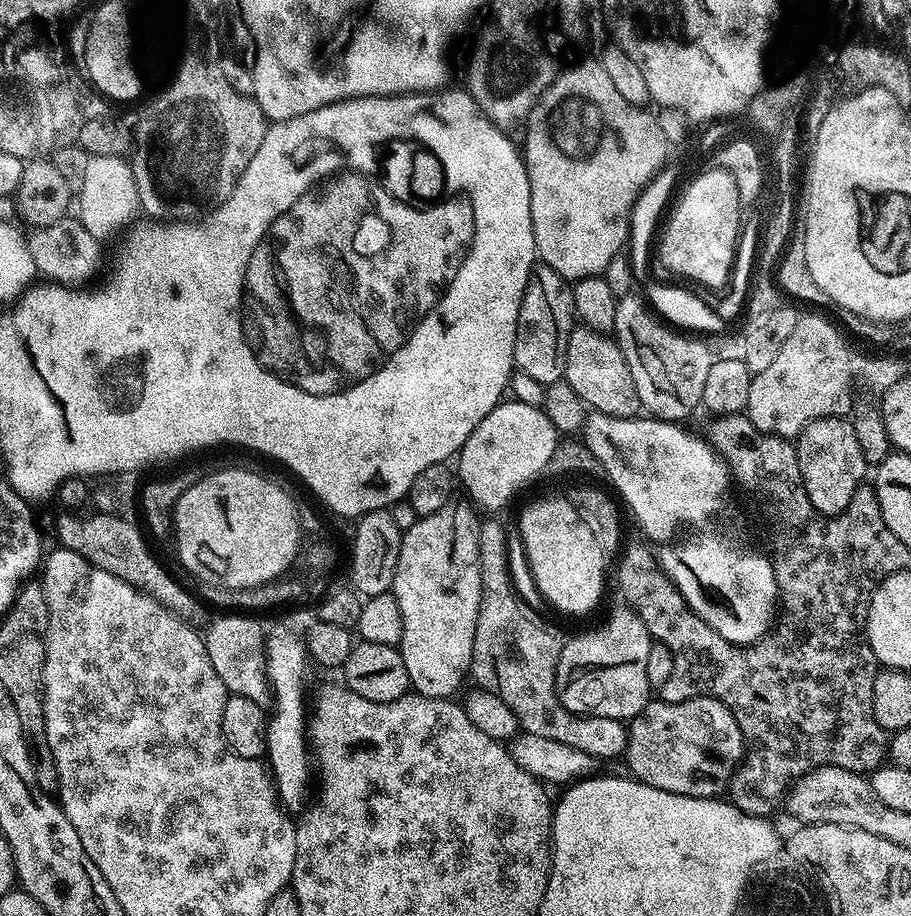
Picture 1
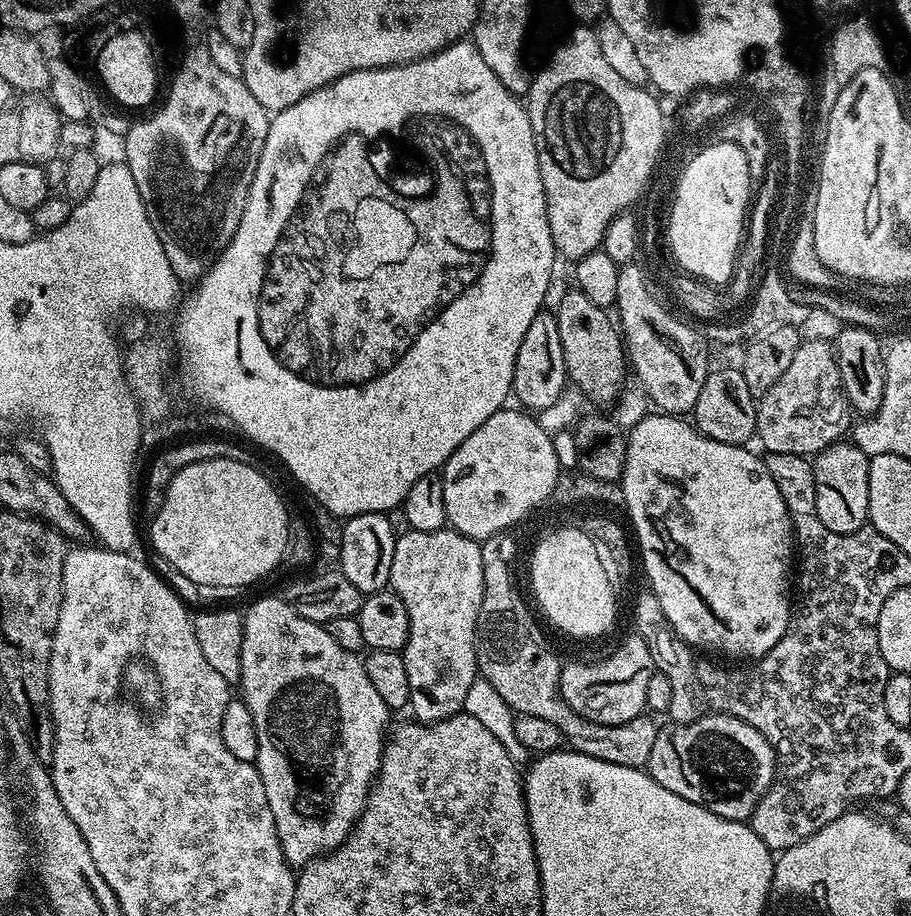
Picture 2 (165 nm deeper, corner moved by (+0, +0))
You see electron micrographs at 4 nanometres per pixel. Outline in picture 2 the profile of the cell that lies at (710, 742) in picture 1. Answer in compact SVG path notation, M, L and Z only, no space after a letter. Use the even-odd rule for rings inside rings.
M713 714L692 720L689 724L673 723L672 728L661 727L654 738L654 747L646 765L648 775L666 790L694 802L727 820L751 821L752 812L758 806L776 779L776 751L744 720L737 716Z

